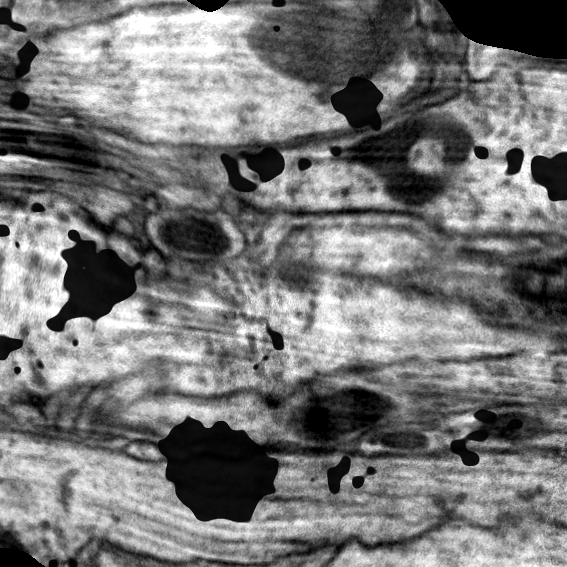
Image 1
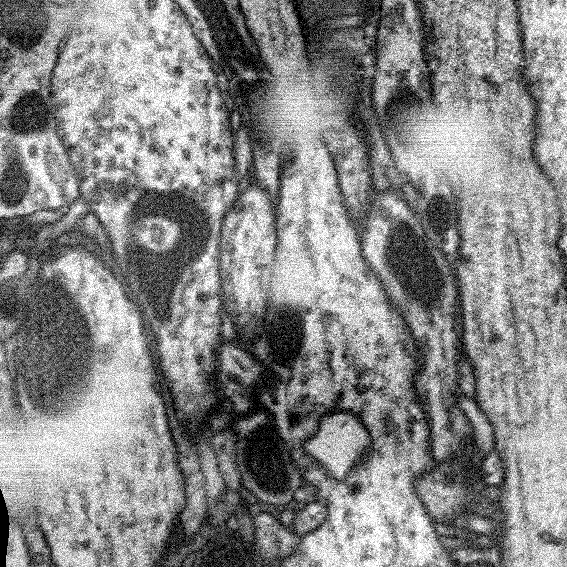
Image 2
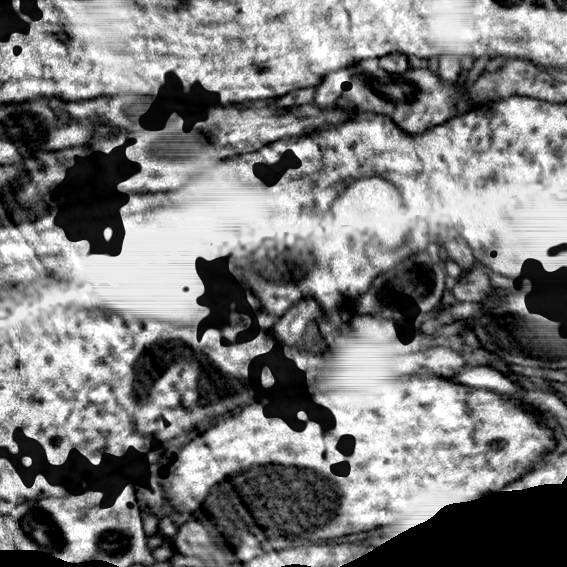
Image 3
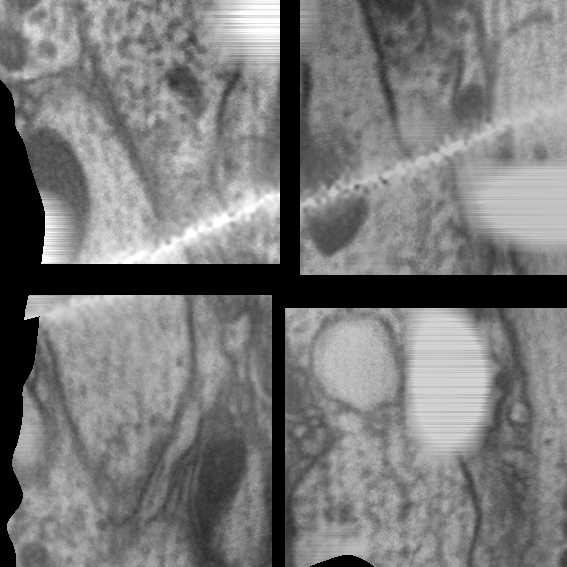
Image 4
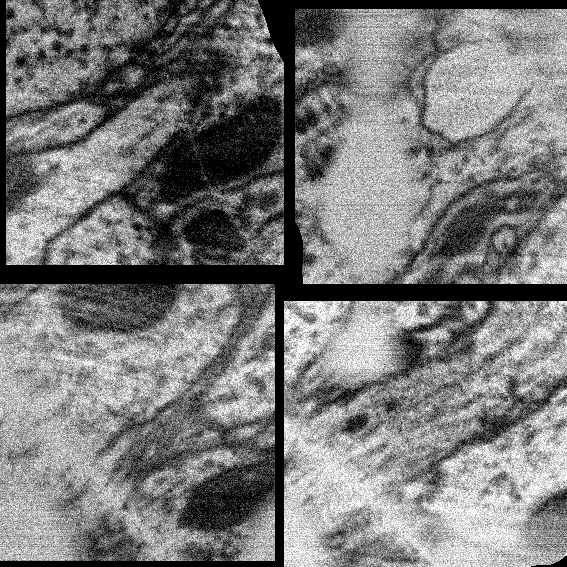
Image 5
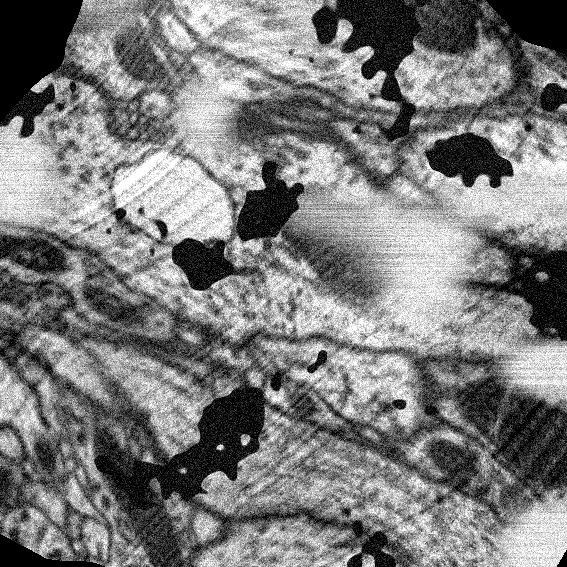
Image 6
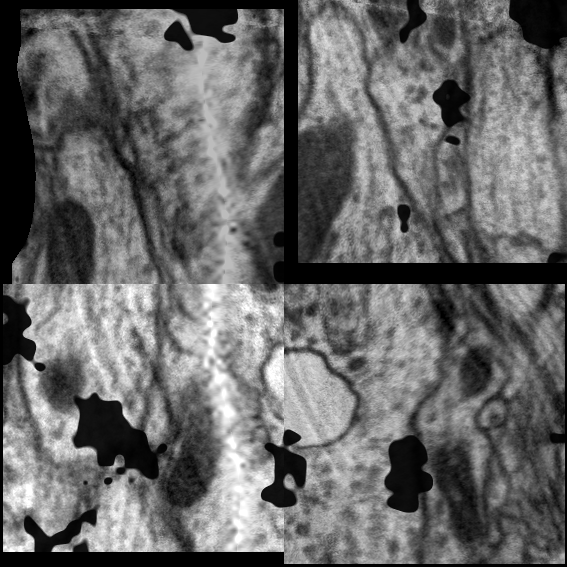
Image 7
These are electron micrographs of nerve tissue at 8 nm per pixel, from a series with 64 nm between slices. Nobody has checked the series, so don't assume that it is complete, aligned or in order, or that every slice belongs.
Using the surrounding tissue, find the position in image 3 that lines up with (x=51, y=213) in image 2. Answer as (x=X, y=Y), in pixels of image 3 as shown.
(x=141, y=498)

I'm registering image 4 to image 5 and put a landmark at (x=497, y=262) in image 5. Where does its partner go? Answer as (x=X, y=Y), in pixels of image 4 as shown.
(x=530, y=430)

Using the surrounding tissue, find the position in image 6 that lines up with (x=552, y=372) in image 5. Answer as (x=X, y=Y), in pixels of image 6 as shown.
(x=394, y=538)

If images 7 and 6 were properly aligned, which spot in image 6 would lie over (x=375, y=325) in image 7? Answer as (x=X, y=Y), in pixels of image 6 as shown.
(x=237, y=292)

